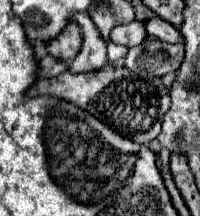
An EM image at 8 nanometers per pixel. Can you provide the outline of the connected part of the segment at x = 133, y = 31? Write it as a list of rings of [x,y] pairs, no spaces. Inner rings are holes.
[[[133,20],[131,24],[115,26],[115,28],[111,30],[109,40],[111,40],[113,44],[121,44],[121,46],[131,48],[131,46],[141,44],[145,36],[147,36],[147,34],[145,34],[145,26],[143,26],[139,20]]]

